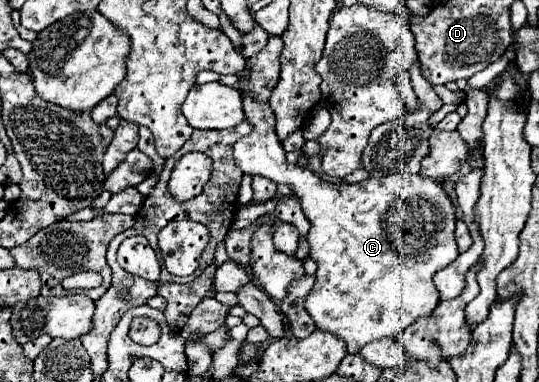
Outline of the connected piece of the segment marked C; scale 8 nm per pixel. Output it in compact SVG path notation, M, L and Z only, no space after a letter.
M242 95L246 119L254 125L254 133L242 137L234 143L234 161L244 175L260 175L278 185L288 185L292 195L300 201L306 219L310 221L310 257L318 263L316 285L306 297L306 311L316 321L318 329L330 331L342 337L348 345L348 353L358 353L364 345L380 341L384 337L400 337L400 333L410 327L418 317L430 315L440 295L432 283L432 275L452 263L458 257L458 245L454 239L454 219L448 215L430 215L430 231L420 225L420 205L452 205L450 197L442 191L436 181L426 181L422 175L410 173L390 173L384 177L368 177L360 183L336 185L320 181L306 167L288 163L284 157L282 143L274 131L274 113L268 103L252 101Z

